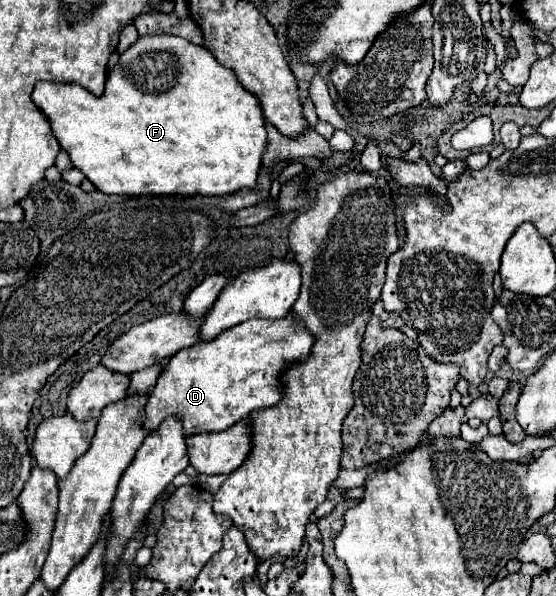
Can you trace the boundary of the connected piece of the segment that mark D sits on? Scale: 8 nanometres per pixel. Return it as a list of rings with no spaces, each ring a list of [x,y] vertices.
[[[288,314],[280,320],[246,320],[218,334],[212,342],[194,344],[174,354],[148,394],[142,428],[156,432],[168,416],[182,420],[184,436],[218,432],[244,420],[250,412],[280,400],[276,376],[288,360],[302,360],[312,348],[312,334]]]

